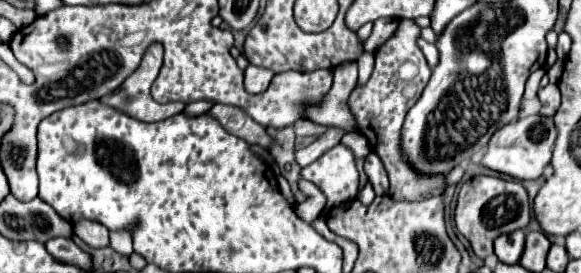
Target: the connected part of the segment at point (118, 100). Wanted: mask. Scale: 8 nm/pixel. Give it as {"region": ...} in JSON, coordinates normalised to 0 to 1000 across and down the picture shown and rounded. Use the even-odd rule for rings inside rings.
{"region":[[[262,161],[251,183],[238,256],[231,256],[231,271],[193,344],[176,352],[172,374],[244,447],[272,447],[306,418],[310,403],[317,403],[317,381],[272,381],[258,352],[258,315],[269,293],[275,242],[279,168]]]}

